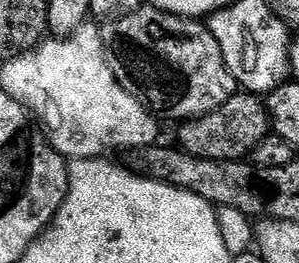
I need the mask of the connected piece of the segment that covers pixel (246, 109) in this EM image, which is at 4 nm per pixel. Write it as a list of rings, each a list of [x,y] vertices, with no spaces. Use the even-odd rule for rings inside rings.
[[[237,95],[220,110],[202,118],[185,120],[180,126],[179,148],[204,161],[238,161],[248,156],[270,133],[270,117],[259,96]]]

